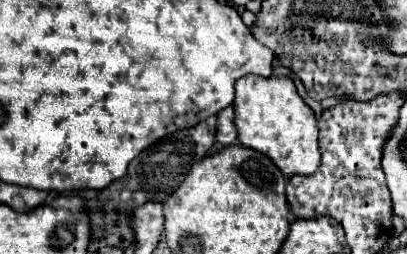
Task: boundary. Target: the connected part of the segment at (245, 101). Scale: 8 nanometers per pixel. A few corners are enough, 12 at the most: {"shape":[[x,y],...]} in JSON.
{"shape":[[290,77],[236,81],[238,141],[286,175],[320,165]]}

